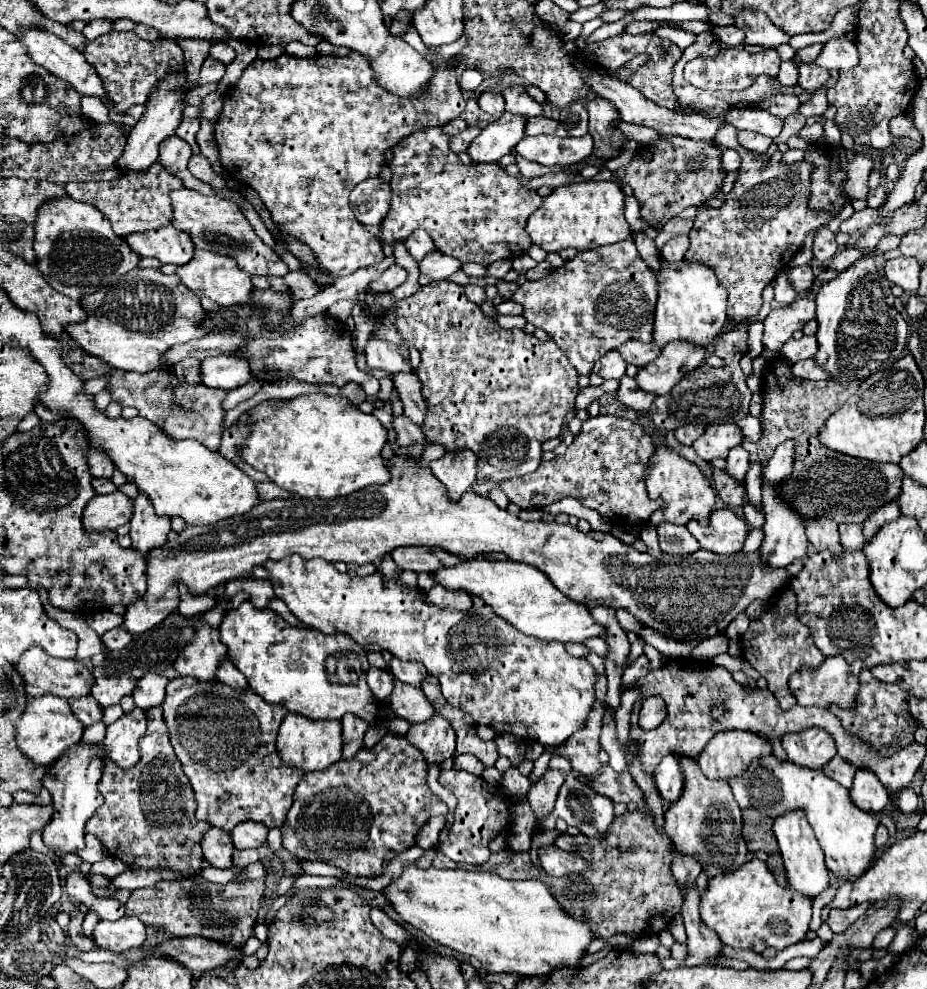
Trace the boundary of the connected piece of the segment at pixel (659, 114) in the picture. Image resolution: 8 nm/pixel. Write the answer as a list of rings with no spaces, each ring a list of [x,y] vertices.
[[[593,72],[587,76],[587,82],[589,86],[593,88],[593,92],[597,96],[603,96],[607,98],[619,112],[621,120],[625,122],[631,122],[631,124],[641,124],[641,126],[649,126],[649,128],[655,128],[657,132],[661,134],[671,134],[671,136],[687,136],[687,138],[695,138],[695,140],[715,140],[715,132],[719,130],[719,126],[725,122],[723,118],[715,118],[715,120],[709,120],[705,116],[697,116],[697,114],[679,114],[679,112],[673,112],[673,110],[665,110],[653,102],[649,102],[649,98],[645,98],[639,90],[635,90],[633,86],[629,84],[623,84],[619,82],[617,78],[613,76],[601,76],[599,72]]]

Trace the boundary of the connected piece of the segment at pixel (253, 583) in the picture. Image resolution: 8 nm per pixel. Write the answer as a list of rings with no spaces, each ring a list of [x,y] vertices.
[[[249,578],[245,582],[241,580],[231,580],[227,584],[227,594],[225,594],[225,600],[229,596],[233,596],[237,590],[245,590],[251,594],[253,598],[253,606],[255,608],[267,608],[269,604],[269,598],[273,598],[273,588],[267,580],[259,580],[259,578]]]

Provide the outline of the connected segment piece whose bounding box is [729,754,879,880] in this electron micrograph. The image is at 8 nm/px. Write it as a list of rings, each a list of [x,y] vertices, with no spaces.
[[[767,754],[765,758],[753,762],[753,766],[749,766],[745,774],[729,778],[729,786],[741,808],[755,808],[773,820],[787,812],[803,810],[807,822],[815,832],[817,842],[823,848],[827,870],[835,876],[845,876],[853,880],[869,868],[875,854],[873,836],[879,822],[875,816],[859,810],[853,804],[849,790],[843,788],[839,782],[827,778],[823,770],[803,768],[791,762],[783,762],[775,754]]]

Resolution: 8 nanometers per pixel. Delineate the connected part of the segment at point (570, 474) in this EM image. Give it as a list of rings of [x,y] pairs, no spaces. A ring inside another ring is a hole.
[[[595,416],[583,422],[583,430],[575,436],[567,452],[551,462],[541,462],[533,476],[519,476],[503,482],[499,488],[519,508],[545,508],[565,496],[577,498],[585,508],[597,510],[615,524],[641,526],[659,508],[647,496],[645,470],[653,456],[651,436],[637,424],[617,416]]]

